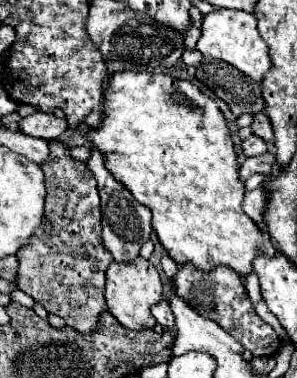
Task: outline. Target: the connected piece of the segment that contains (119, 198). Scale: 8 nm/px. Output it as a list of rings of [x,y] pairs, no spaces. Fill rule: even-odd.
[[[93,150],[91,158],[87,160],[87,168],[95,174],[97,186],[99,186],[99,194],[101,194],[101,236],[103,236],[103,246],[111,252],[115,262],[131,262],[139,256],[141,246],[149,240],[153,228],[151,228],[151,212],[141,206],[139,202],[135,202],[135,198],[131,196],[131,192],[125,186],[119,186],[119,182],[115,182],[111,178],[111,172],[103,166],[103,154],[99,154],[97,150]]]

